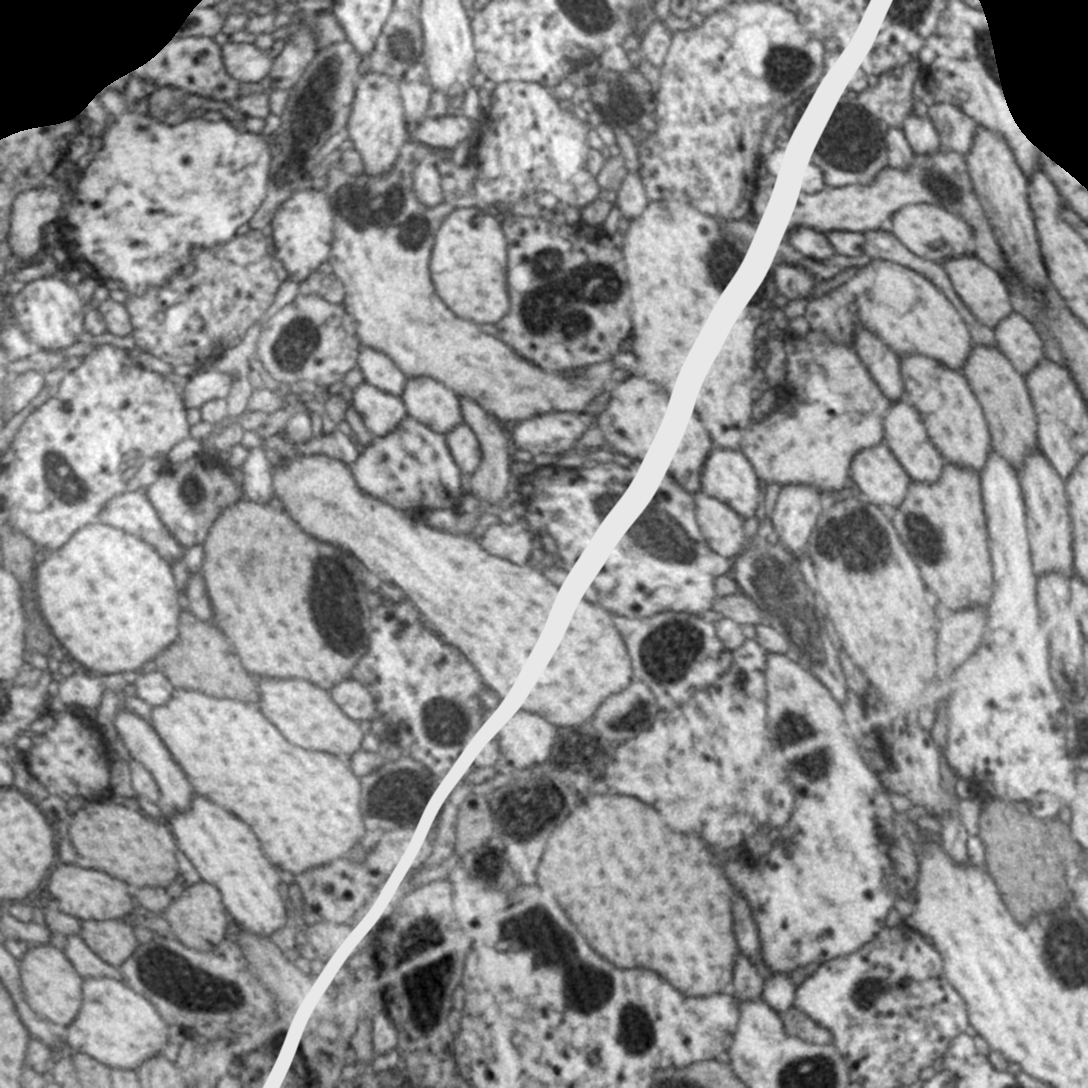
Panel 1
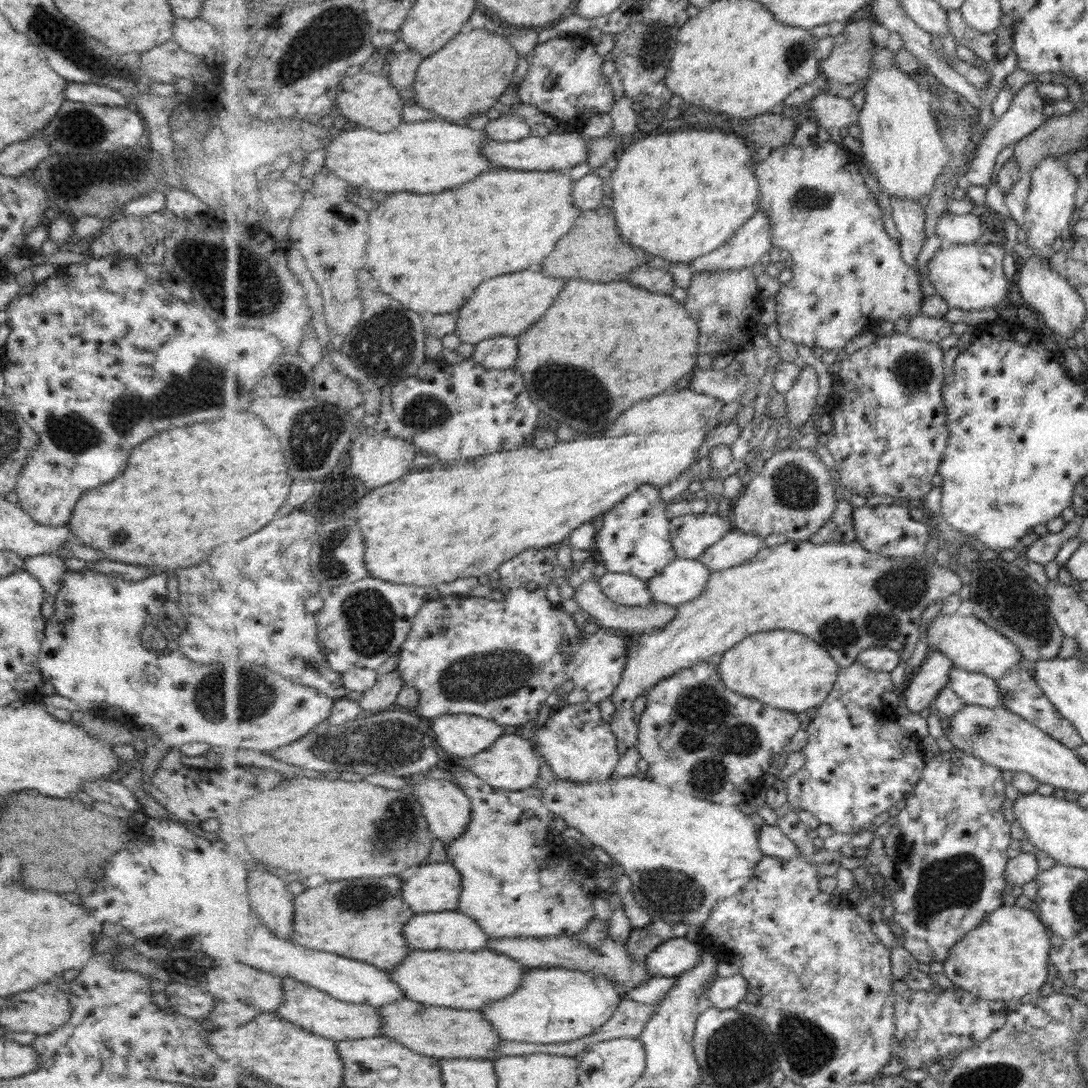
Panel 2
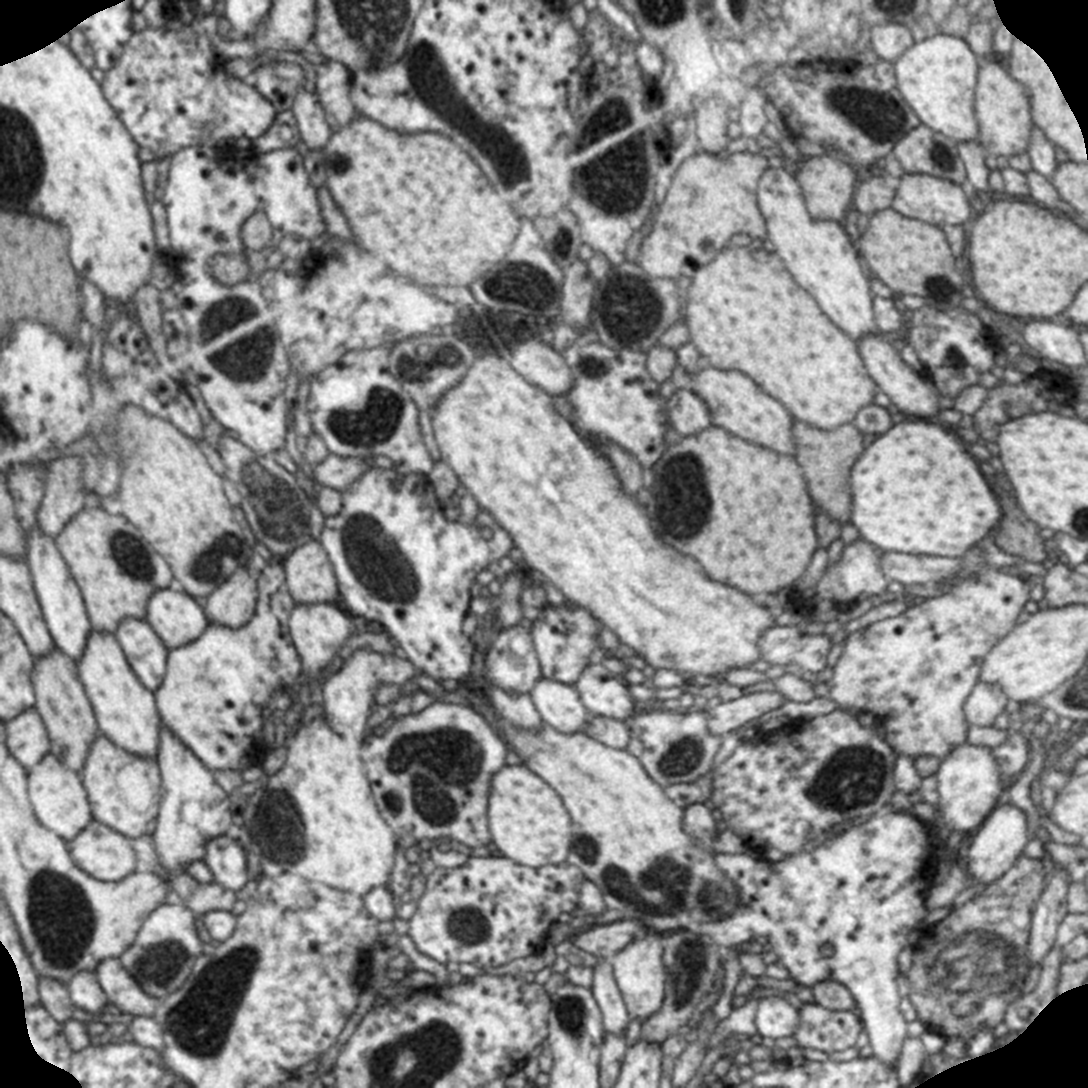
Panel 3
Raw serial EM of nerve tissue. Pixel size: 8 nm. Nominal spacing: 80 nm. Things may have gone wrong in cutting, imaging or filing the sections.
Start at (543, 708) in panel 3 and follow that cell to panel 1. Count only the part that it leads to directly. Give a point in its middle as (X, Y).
(432, 401)

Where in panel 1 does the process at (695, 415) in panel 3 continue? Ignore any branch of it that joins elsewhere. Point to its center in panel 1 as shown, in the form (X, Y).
(353, 698)

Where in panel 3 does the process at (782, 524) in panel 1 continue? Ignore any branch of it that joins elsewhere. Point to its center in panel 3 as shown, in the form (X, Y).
(234, 605)

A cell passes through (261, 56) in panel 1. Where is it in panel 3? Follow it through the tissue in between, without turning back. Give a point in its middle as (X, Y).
(775, 1018)

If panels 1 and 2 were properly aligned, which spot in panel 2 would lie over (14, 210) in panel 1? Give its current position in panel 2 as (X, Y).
(1073, 300)

